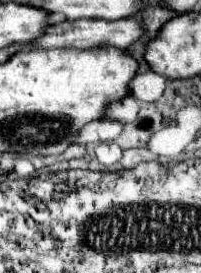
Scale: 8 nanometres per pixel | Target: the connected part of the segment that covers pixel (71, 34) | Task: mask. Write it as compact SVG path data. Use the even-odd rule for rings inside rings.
M135 17L129 19L117 19L117 21L103 21L103 19L77 19L77 21L63 21L57 25L49 25L43 35L35 39L35 43L29 43L29 49L103 49L103 47L117 47L127 49L133 41L141 35L141 23Z

